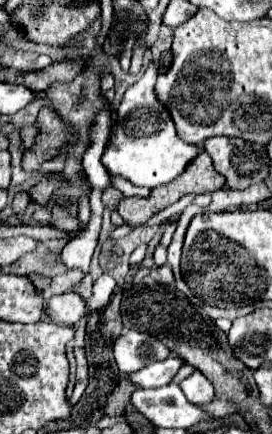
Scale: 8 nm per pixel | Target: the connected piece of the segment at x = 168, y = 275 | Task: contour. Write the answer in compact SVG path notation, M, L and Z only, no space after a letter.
M168 263L162 265L162 267L154 267L154 269L150 271L150 275L152 275L152 279L158 281L158 283L166 283L166 285L174 283L174 277L172 277L172 271L170 271L170 265L168 265Z

